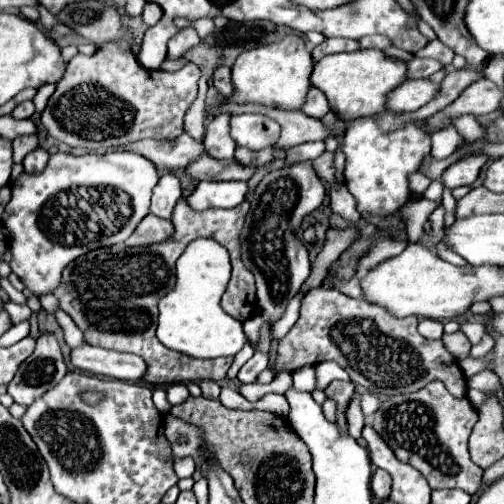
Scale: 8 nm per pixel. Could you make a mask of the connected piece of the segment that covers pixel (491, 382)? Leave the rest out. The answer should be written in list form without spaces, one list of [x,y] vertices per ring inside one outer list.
[[[486,367],[486,369],[482,369],[480,373],[476,373],[474,377],[468,379],[468,387],[478,389],[478,391],[498,391],[500,389],[500,379],[492,371],[492,367]]]

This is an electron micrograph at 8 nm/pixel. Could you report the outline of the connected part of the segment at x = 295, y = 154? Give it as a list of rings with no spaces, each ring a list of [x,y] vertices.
[[[316,141],[316,143],[304,143],[304,145],[298,145],[298,147],[288,149],[286,163],[298,163],[298,161],[316,159],[316,157],[320,157],[320,153],[324,153],[324,141]]]

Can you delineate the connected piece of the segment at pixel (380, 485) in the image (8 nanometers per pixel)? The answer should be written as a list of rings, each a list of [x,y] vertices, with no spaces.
[[[378,469],[374,475],[372,475],[372,493],[376,499],[384,499],[390,495],[390,485],[392,485],[392,479],[388,473],[384,473],[382,469]]]

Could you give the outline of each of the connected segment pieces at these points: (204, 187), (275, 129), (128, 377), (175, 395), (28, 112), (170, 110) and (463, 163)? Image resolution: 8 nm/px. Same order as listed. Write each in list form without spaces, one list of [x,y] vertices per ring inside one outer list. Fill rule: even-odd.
[[[202,181],[198,183],[196,191],[188,197],[188,203],[196,211],[204,211],[210,207],[222,207],[230,209],[244,201],[244,195],[248,191],[246,181]]]
[[[260,113],[230,115],[230,135],[236,145],[250,151],[260,151],[276,145],[280,137],[280,125],[268,115]]]
[[[82,343],[80,347],[72,349],[70,361],[76,369],[120,381],[140,381],[146,371],[146,365],[138,355],[94,347],[88,343]]]
[[[174,383],[174,385],[168,385],[168,387],[166,387],[166,393],[168,393],[168,401],[170,401],[172,405],[184,403],[184,399],[190,395],[184,383]]]
[[[24,101],[10,115],[16,117],[16,119],[28,119],[28,117],[32,117],[32,113],[34,113],[34,103],[32,101]]]
[[[104,43],[94,55],[78,53],[68,61],[62,81],[58,81],[56,91],[42,111],[42,125],[54,139],[70,147],[104,151],[128,143],[116,149],[146,157],[158,167],[158,173],[182,169],[204,153],[204,145],[184,133],[182,127],[184,113],[198,95],[198,79],[200,69],[194,63],[186,63],[178,71],[148,71],[140,67],[130,49],[122,51],[116,43]]]
[[[468,155],[468,157],[456,161],[442,175],[444,187],[454,189],[454,187],[460,187],[460,185],[472,185],[478,179],[478,173],[480,173],[480,169],[486,161],[488,161],[486,155]]]

